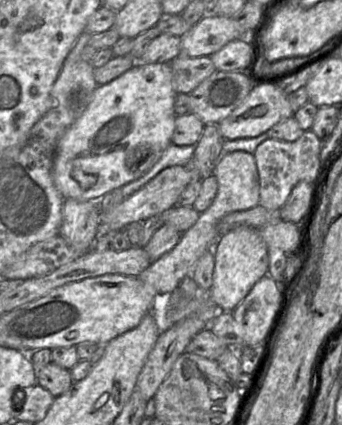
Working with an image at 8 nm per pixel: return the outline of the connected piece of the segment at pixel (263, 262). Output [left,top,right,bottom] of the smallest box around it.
[208,227,268,312]

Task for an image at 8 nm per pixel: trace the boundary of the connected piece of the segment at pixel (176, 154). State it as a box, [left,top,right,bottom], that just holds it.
[121,143,195,197]

